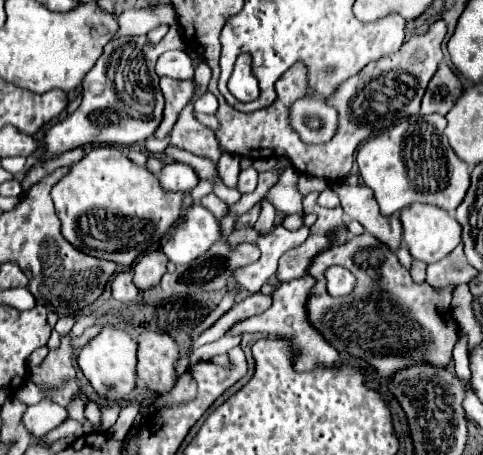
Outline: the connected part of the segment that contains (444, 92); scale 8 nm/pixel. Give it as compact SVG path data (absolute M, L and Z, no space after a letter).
M440 62L432 82L428 84L428 90L422 98L422 110L420 114L442 114L446 116L448 110L454 106L458 96L462 94L462 82L456 72L444 62Z

